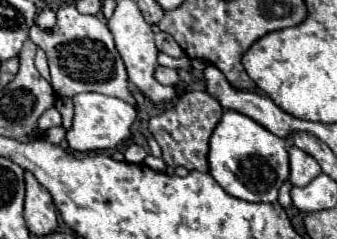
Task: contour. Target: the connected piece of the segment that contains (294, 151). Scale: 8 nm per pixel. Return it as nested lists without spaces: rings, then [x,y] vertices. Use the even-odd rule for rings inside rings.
[[[289,147],[289,159],[291,159],[291,177],[289,181],[295,187],[305,187],[307,183],[311,183],[319,173],[321,167],[317,165],[317,161],[307,155],[305,151],[301,151],[299,147]]]

